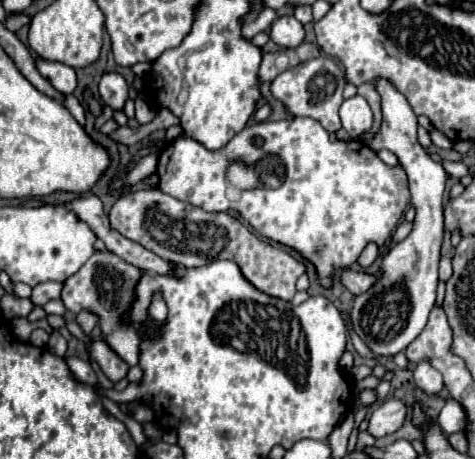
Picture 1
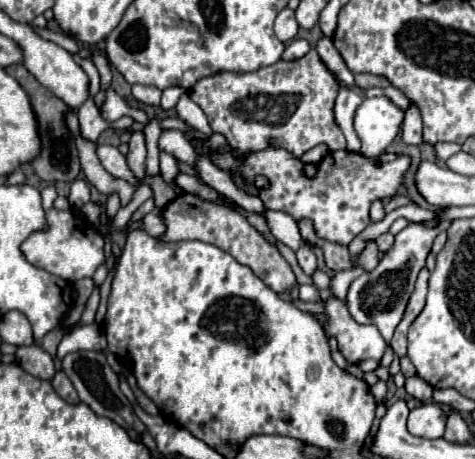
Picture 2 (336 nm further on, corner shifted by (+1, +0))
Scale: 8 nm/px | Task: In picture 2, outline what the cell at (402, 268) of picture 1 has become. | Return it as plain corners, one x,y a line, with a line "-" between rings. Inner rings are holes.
443,221
440,228
424,228
422,224
412,222
408,228
404,228
400,234
396,234
396,242
392,248
382,256
382,262
378,264
376,270
364,272
360,278
356,278
348,290
348,308
354,316
356,322
360,324
376,324
380,334
384,336
386,342
390,342
394,328
402,320
404,308
408,304
408,296
412,294
416,276
420,268
424,268
426,256
432,248
432,240
436,238
438,232
447,231
451,221

